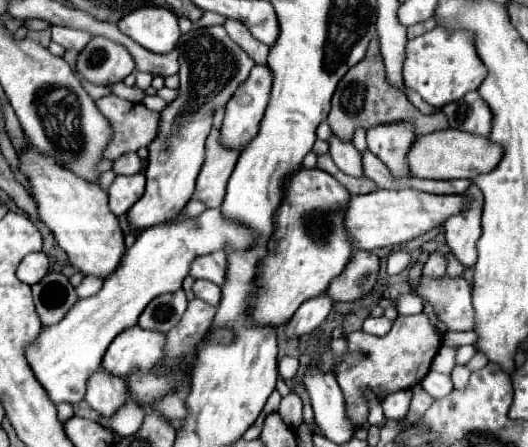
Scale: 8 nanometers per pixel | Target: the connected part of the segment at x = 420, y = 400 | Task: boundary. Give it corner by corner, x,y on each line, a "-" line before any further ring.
415,384
411,388
411,392
413,392
413,398
411,398
409,414
407,414
409,424
413,424
419,418
419,414
423,414
423,410
427,410
427,406
431,406
431,402
433,402
433,398
425,392
425,388
421,384

